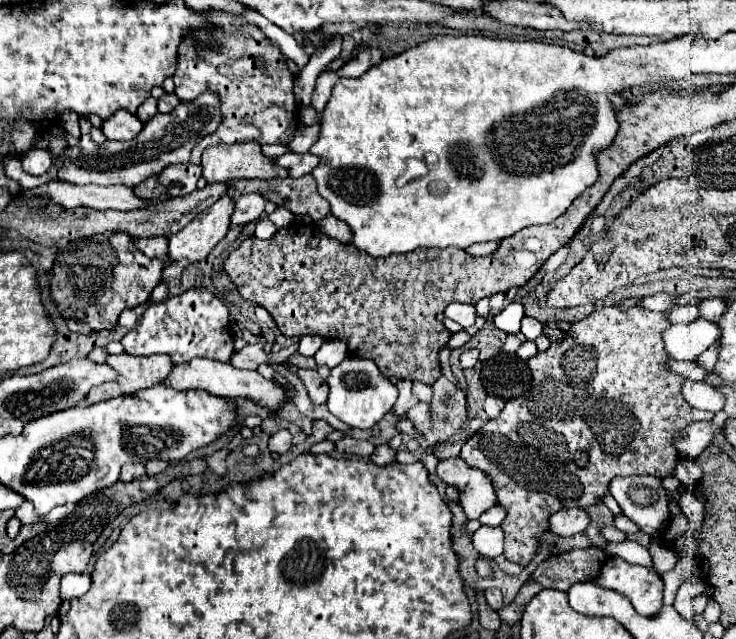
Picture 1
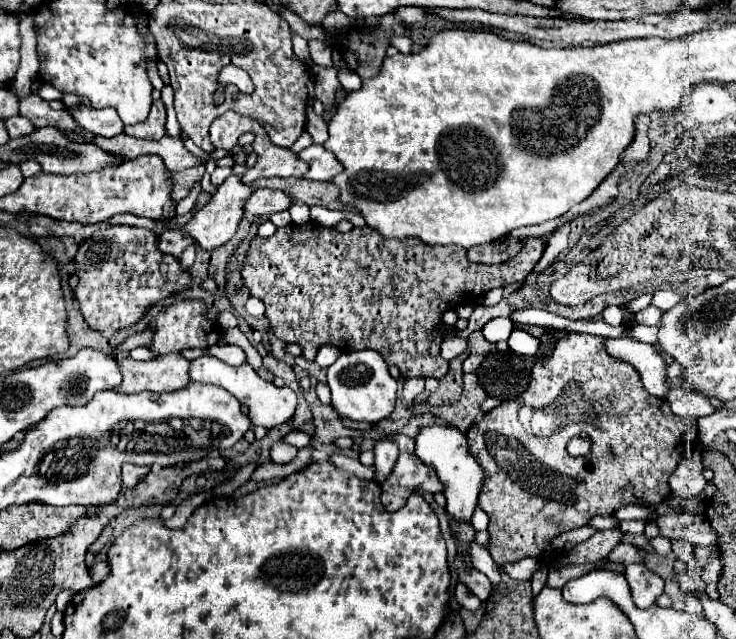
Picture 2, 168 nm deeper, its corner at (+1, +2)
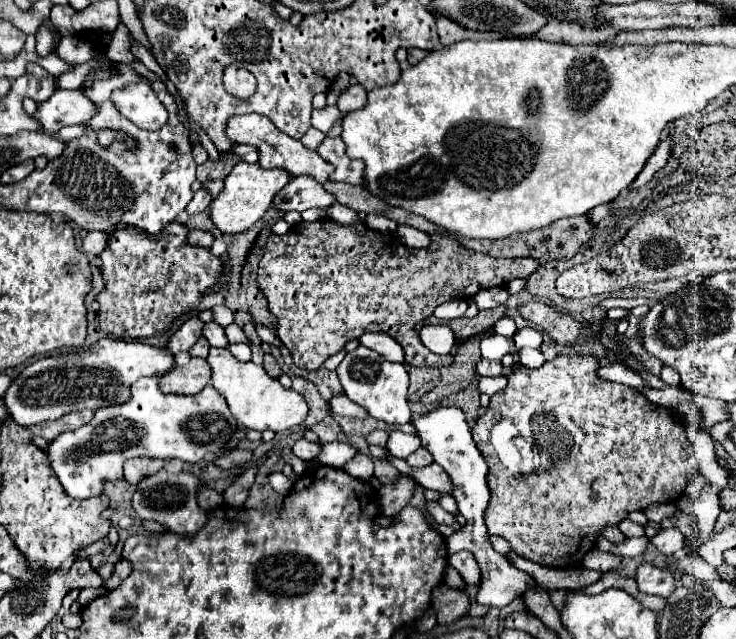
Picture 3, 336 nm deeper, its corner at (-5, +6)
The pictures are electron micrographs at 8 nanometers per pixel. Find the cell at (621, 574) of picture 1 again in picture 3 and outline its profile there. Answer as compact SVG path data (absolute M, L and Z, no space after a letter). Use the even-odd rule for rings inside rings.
M642 563L638 567L636 583L642 593L660 595L660 597L670 597L670 593L676 589L676 579L672 577L672 573L652 563Z

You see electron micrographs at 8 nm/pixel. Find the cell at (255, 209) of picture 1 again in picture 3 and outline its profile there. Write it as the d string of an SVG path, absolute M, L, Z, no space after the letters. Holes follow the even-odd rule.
M310 175L292 177L290 183L282 187L282 191L274 197L274 207L278 211L306 211L312 207L326 209L334 203L334 197L322 189L318 181L314 181Z

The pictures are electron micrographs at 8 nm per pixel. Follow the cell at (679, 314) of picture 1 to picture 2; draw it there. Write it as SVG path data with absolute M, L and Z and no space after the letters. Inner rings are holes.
M648 305L646 309L642 309L642 311L638 311L634 315L636 323L642 323L642 325L658 325L660 317L662 317L662 311L656 309L656 307L652 307L652 305Z

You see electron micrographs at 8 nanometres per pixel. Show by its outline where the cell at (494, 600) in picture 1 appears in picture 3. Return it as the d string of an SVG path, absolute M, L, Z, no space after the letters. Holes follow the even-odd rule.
M458 551L452 555L452 561L448 565L454 567L468 585L480 585L482 583L482 569L480 569L474 553Z

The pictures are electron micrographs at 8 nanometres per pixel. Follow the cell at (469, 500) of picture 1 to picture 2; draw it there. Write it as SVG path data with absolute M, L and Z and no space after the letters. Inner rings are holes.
M400 453L398 463L392 475L382 483L382 505L388 511L398 511L412 491L428 491L438 493L442 491L442 483L438 475L426 467L414 453Z

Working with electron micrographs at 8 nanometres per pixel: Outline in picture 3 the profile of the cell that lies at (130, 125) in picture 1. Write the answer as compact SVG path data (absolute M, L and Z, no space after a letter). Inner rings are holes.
M56 89L48 101L38 105L34 119L42 121L46 133L56 133L66 125L88 125L96 113L98 107L80 89Z

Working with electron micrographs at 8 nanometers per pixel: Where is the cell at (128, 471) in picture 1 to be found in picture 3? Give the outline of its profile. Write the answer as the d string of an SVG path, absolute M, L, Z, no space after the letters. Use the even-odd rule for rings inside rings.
M130 459L124 465L124 479L130 485L136 485L142 477L150 477L156 471L160 471L164 467L164 461L154 461L154 459Z

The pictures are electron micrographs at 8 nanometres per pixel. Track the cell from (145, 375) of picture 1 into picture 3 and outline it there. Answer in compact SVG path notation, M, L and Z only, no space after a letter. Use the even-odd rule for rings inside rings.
M192 357L188 365L174 367L174 371L166 373L160 379L160 391L192 395L192 393L200 393L208 385L208 381L210 381L208 363L200 357Z

